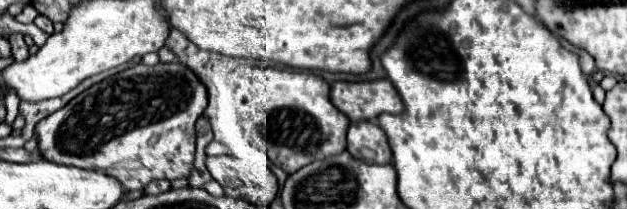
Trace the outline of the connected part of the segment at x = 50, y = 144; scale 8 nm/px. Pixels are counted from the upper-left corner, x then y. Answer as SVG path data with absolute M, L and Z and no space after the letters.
M135 64L99 84L93 84L89 90L73 98L69 106L53 112L49 118L43 118L35 126L35 136L43 160L97 170L107 176L115 176L125 190L143 190L153 180L175 180L189 176L195 154L195 122L205 108L207 90L183 64Z

